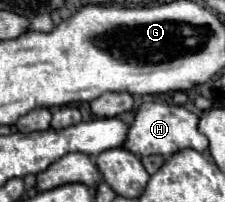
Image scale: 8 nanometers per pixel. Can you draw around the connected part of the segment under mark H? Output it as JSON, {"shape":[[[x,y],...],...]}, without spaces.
{"shape":[[[142,103],[136,109],[134,121],[130,123],[130,129],[126,133],[122,147],[140,157],[142,155],[170,157],[182,149],[194,149],[194,151],[206,153],[208,139],[198,131],[198,115],[188,111],[186,107],[168,105],[168,103]]]}

